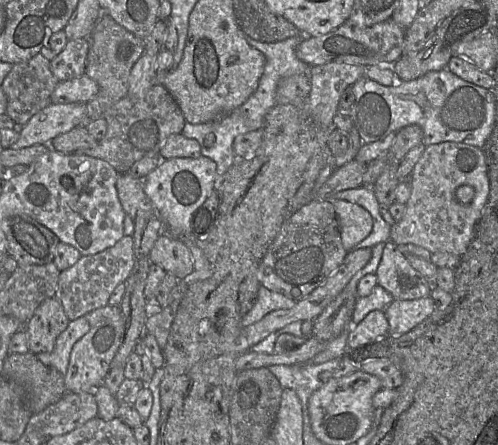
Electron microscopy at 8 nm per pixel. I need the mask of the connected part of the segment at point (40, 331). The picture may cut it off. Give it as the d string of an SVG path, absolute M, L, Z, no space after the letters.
M44 300L24 325L29 351L35 355L52 352L57 337L67 328L69 321L59 300Z

